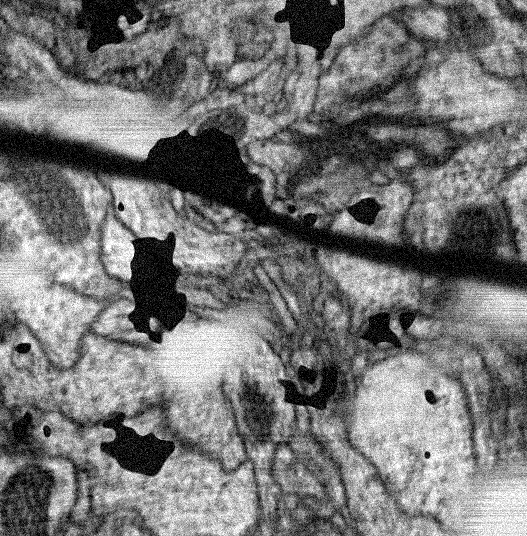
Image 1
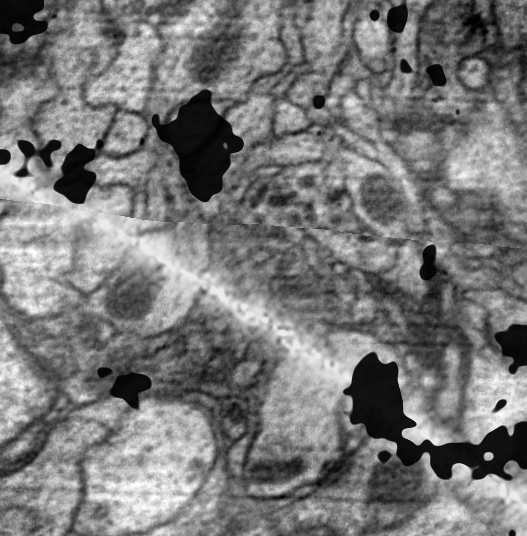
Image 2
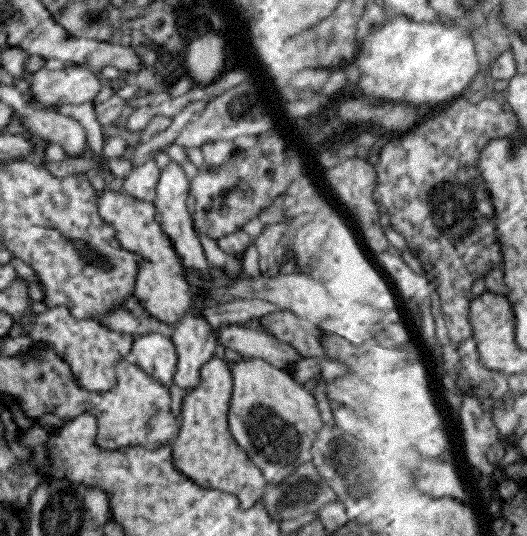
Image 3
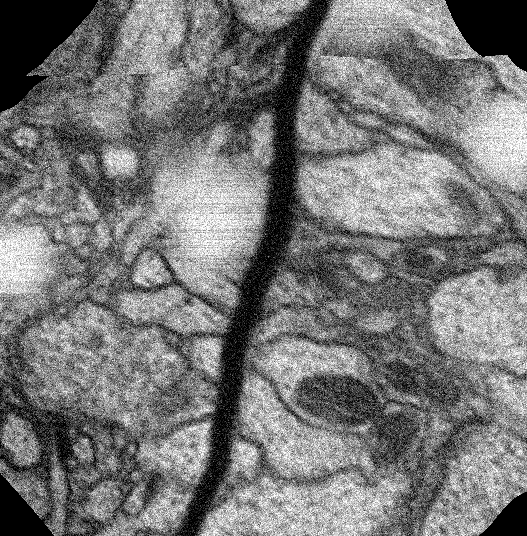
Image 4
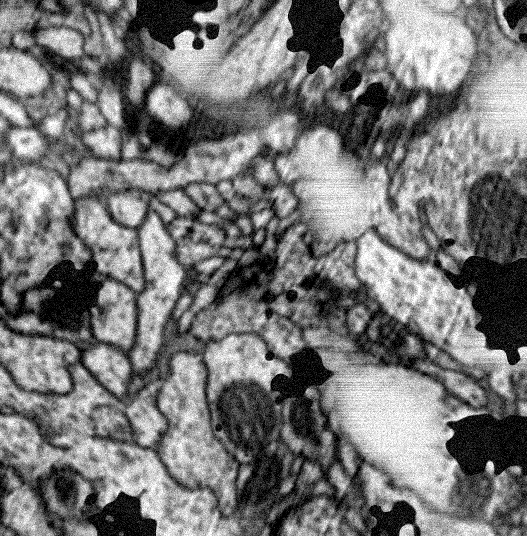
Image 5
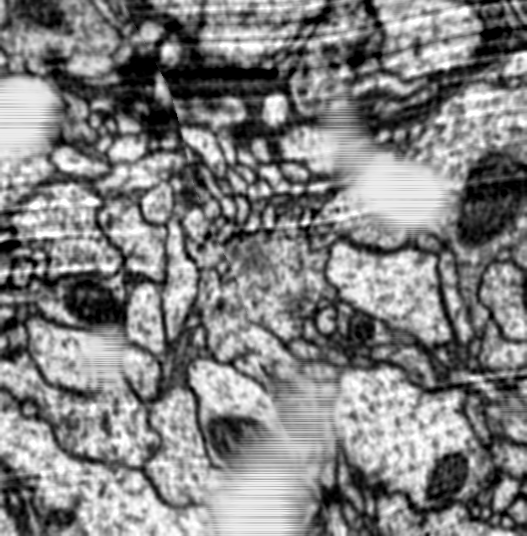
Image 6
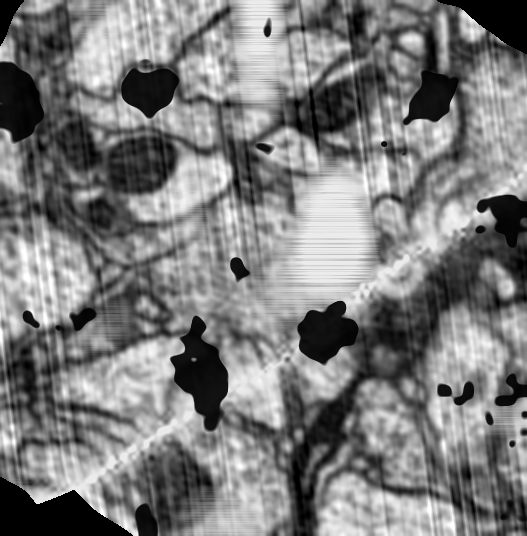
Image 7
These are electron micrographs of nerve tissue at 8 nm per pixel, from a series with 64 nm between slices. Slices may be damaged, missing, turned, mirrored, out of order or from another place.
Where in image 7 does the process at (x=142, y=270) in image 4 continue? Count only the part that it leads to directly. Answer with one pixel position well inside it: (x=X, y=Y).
(x=389, y=216)

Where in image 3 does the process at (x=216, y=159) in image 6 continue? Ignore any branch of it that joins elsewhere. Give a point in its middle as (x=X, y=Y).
(x=219, y=153)

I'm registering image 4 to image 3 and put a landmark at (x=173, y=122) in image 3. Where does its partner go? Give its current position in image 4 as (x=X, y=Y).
(x=135, y=211)

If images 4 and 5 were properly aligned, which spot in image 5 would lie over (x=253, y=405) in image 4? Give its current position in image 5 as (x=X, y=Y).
(x=183, y=383)

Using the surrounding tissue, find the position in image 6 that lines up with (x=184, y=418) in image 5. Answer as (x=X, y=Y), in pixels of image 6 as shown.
(x=175, y=437)

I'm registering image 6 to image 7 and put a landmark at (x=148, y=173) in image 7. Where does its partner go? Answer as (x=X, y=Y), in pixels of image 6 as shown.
(x=250, y=438)

